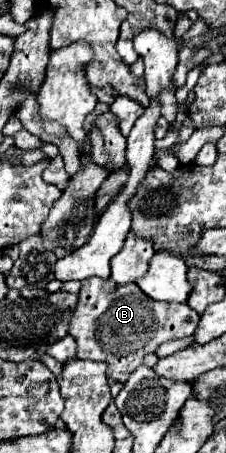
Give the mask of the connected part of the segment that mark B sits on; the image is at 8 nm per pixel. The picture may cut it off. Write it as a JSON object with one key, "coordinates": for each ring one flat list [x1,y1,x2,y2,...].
{"coordinates":[[89,277,81,283,83,287,79,291,79,303,69,321,69,335,75,337,77,341,77,357,107,363,107,377,119,383,127,381,131,371,143,365,143,359,155,353,161,343,171,341,171,339,189,337,199,327,201,317,187,303,179,305,179,303,161,303,161,301,147,299,147,295,143,295,143,291,135,283,119,287,111,279,99,279,99,277]]}

